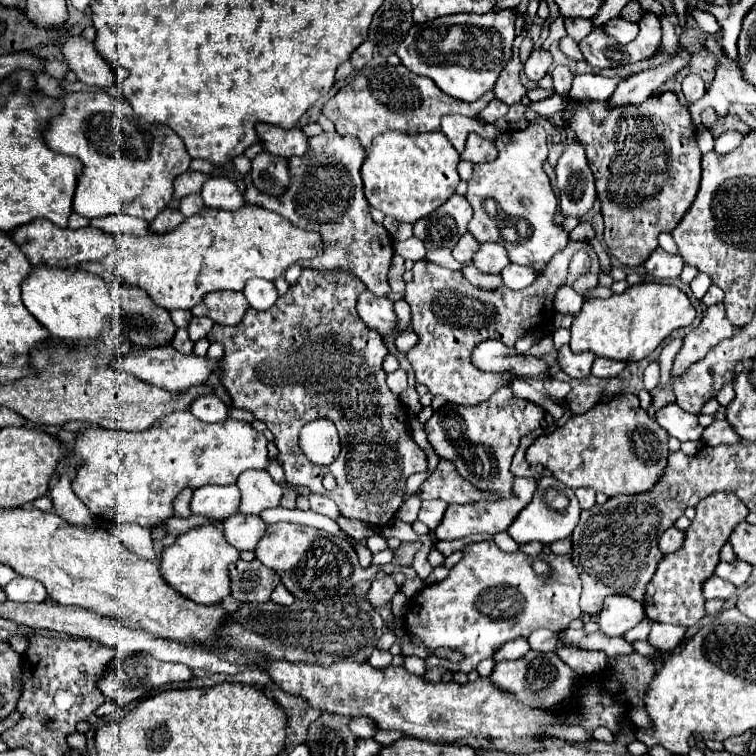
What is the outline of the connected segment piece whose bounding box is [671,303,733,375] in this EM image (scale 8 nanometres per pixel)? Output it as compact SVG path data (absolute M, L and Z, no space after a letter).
M723 303L711 305L701 323L683 337L683 347L675 355L671 373L673 375L685 373L685 369L689 369L691 363L703 359L705 353L709 353L709 349L713 349L727 337L733 337L733 325L725 317Z

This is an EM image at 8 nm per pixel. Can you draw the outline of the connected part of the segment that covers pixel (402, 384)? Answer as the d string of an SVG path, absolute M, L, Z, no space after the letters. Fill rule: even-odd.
M397 369L395 373L389 373L387 375L387 385L393 393L401 395L407 389L407 373L403 369Z

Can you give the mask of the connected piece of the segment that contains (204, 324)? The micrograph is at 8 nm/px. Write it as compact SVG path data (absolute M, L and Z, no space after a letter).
M193 317L187 327L191 341L199 341L201 337L207 337L211 327L213 327L213 321L209 317Z

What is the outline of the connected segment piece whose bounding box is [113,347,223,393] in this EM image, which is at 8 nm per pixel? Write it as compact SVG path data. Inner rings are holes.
M155 347L155 349L137 349L133 353L129 353L125 359L117 361L113 367L115 369L123 369L127 373L133 373L137 379L147 381L151 385L157 385L161 389L173 391L173 393L181 393L183 389L189 389L191 385L199 385L205 383L209 379L209 375L221 367L221 357L219 359L209 359L207 355L199 357L195 353L191 355L183 355L179 351L175 351L173 347Z

